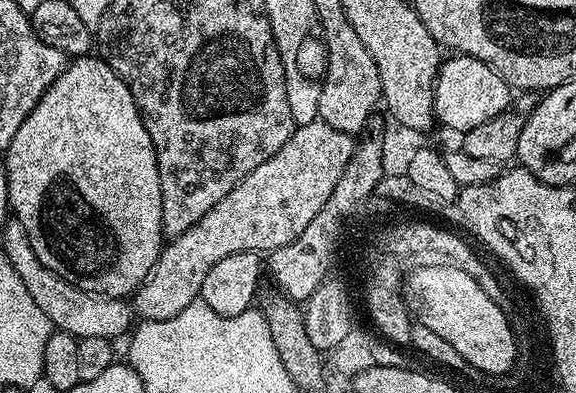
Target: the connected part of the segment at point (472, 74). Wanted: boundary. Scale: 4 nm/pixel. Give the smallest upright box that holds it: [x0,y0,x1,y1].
[434,54,512,132]

